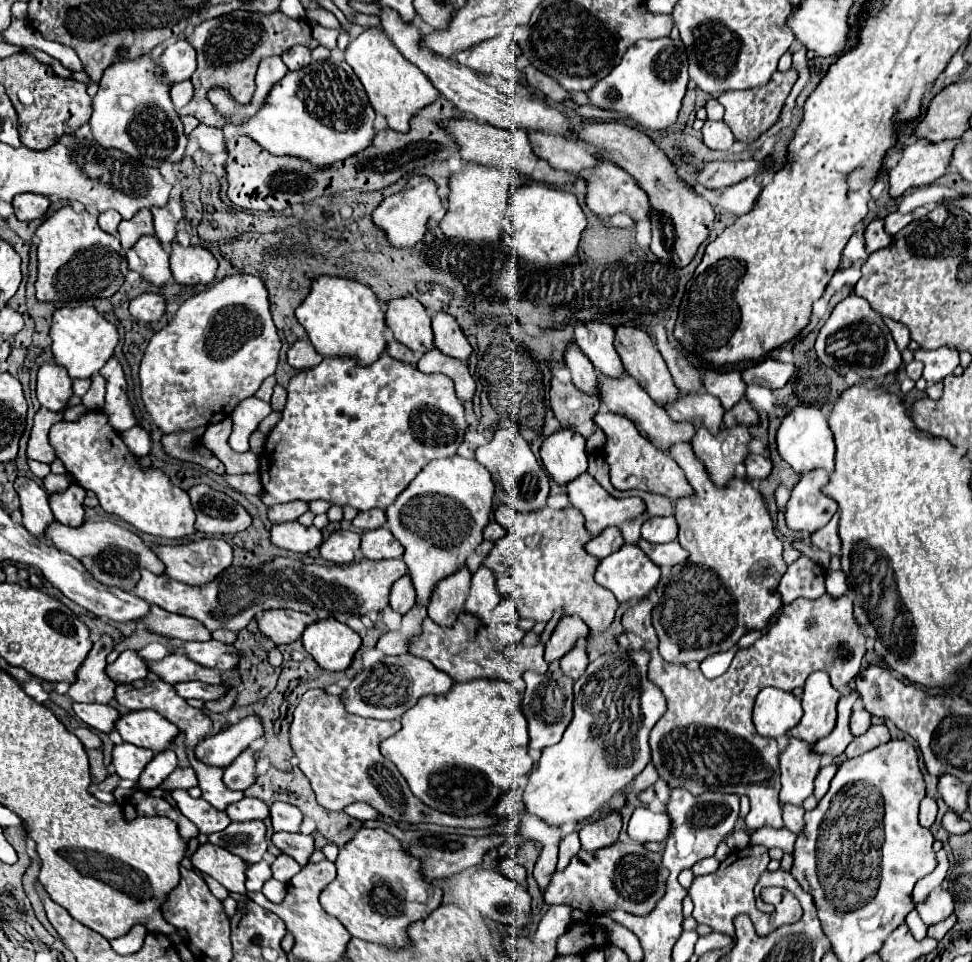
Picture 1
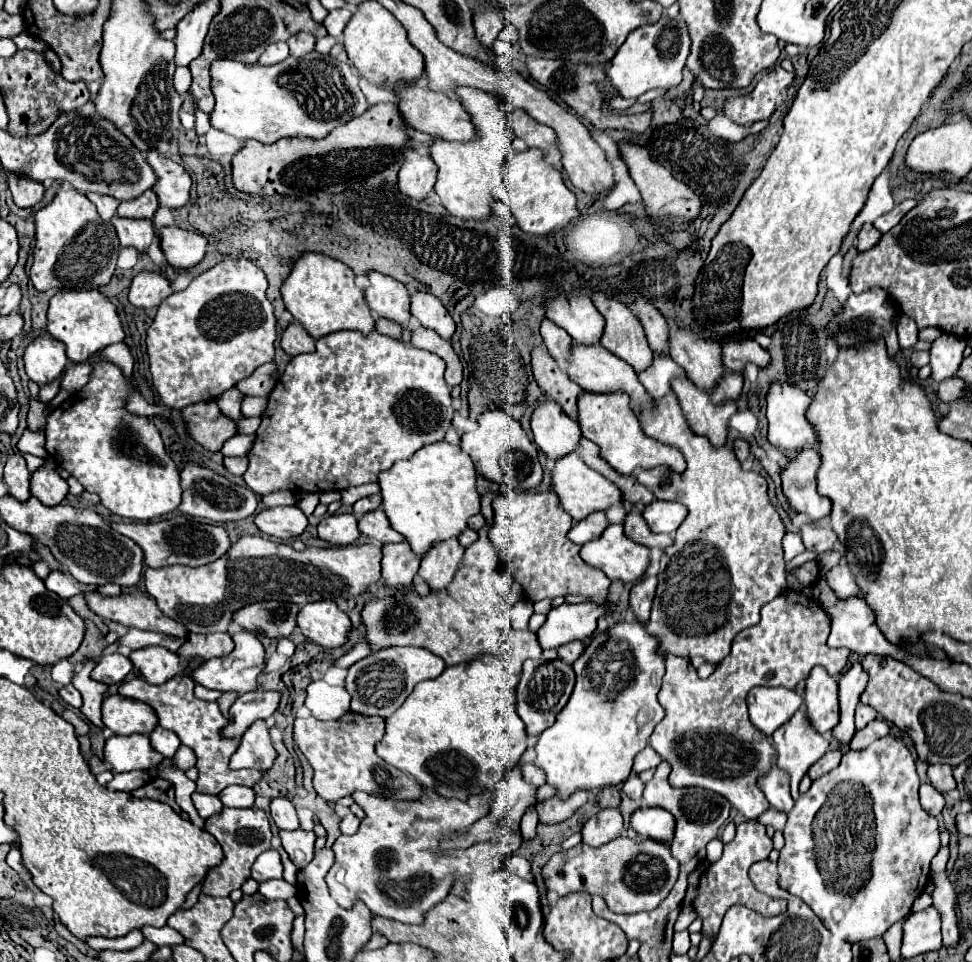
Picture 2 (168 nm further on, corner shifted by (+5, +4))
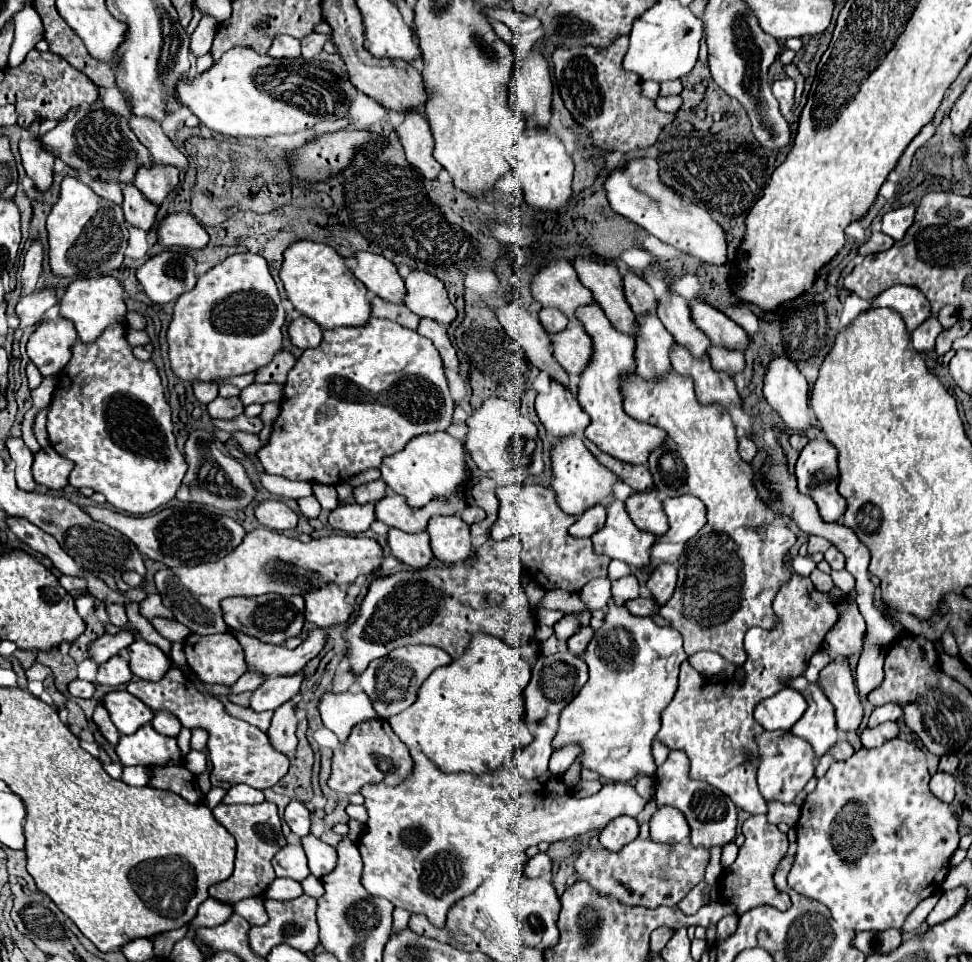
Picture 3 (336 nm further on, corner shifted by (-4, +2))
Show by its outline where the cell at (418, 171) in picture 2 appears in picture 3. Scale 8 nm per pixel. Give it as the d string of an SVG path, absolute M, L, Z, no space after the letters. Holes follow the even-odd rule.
M419 109L403 111L403 123L395 127L401 145L405 147L407 161L421 169L425 179L435 179L441 171L441 165L433 157L433 135L425 115Z

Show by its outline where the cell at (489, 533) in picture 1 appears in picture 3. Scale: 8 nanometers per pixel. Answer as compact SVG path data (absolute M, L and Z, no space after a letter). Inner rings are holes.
M467 505L463 511L461 511L461 519L467 523L467 525L473 525L477 521L481 521L485 517L485 511L481 507L475 507L475 505Z

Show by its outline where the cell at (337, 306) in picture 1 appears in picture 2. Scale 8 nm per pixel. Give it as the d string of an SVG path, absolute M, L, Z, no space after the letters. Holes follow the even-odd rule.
M306 253L300 257L282 285L282 299L286 309L314 339L344 329L354 329L362 335L370 335L374 331L376 321L364 299L364 291L356 285L356 275L350 267L326 255Z

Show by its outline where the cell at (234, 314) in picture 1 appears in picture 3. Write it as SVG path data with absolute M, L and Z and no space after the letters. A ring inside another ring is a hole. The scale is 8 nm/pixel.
M237 253L227 257L203 273L191 291L185 291L173 309L173 321L167 331L169 361L177 377L185 381L213 381L217 377L233 377L241 373L257 371L267 365L277 349L281 349L281 327L285 323L285 311L279 291L269 273L269 265L261 255Z

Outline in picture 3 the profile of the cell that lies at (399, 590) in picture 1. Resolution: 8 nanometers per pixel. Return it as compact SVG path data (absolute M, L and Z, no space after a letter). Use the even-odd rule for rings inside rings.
M389 527L389 545L393 555L407 563L411 569L423 569L429 565L433 553L429 547L429 535L423 533L401 533L401 529Z

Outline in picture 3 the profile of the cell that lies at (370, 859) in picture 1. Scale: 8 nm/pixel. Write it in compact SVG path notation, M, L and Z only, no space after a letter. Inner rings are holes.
M411 749L411 759L413 773L401 785L389 787L385 783L371 783L361 787L369 819L357 847L363 857L363 887L367 893L385 897L395 907L411 913L423 913L435 927L443 927L449 907L457 903L457 899L471 895L487 877L525 865L525 851L531 845L539 845L541 841L555 843L589 831L601 831L619 815L637 817L647 805L647 799L629 783L605 783L597 795L577 799L561 775L555 775L555 783L551 779L523 781L507 769L495 769L483 775L445 773L417 749Z

